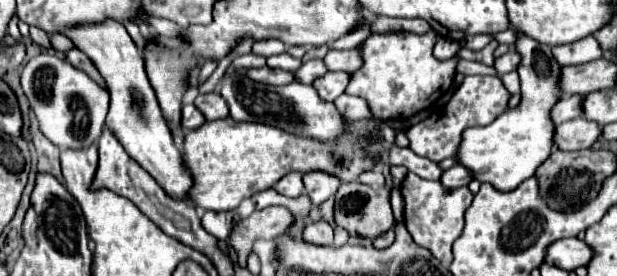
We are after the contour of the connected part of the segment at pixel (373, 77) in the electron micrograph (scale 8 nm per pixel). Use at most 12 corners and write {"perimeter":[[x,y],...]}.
{"perimeter":[[432,30],[370,34],[348,94],[408,120],[452,84]]}

